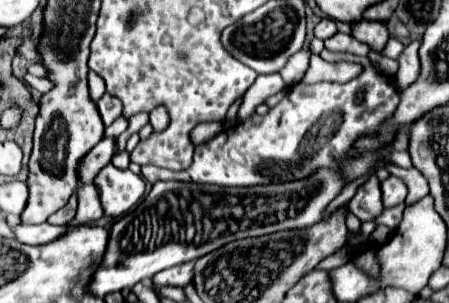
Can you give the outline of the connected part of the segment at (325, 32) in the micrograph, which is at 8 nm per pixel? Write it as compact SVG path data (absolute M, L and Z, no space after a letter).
M323 17L323 19L317 23L317 27L315 27L315 37L317 37L317 39L327 39L327 37L331 37L331 35L335 35L335 33L337 33L337 25L335 25L335 21L329 19L329 17Z

